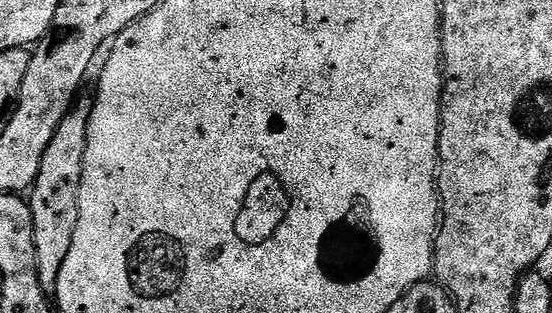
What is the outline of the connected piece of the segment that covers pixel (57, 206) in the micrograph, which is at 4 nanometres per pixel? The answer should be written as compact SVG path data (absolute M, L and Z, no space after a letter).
M88 100L80 101L72 106L59 123L50 145L43 153L37 178L27 193L33 224L35 267L46 295L56 294L59 271L63 268L63 259L67 259L67 251L71 251L71 243L75 239L75 223L79 223L79 183L83 173L83 155L87 151L91 108Z

